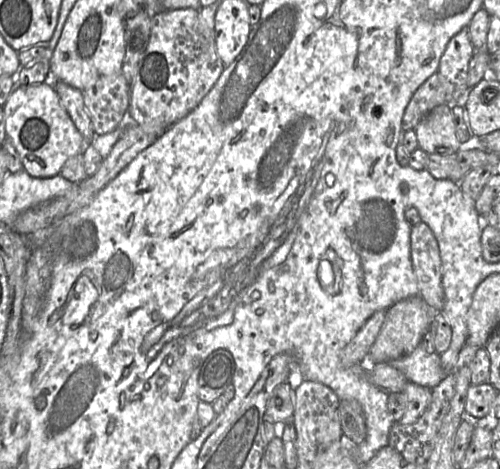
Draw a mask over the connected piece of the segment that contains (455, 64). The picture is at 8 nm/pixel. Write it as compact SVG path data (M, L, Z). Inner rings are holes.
M468 27L461 29L447 43L437 71L445 80L445 87L452 96L452 103L462 104L469 87L467 84L469 62L475 54Z

